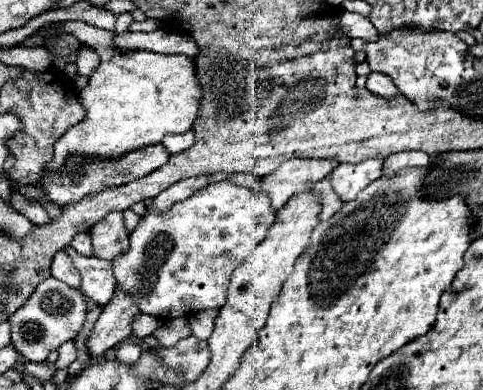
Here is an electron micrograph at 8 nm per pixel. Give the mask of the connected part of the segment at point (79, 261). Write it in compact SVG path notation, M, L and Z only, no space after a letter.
M63 247L63 251L71 257L73 265L81 273L81 291L95 303L105 305L115 293L115 279L111 261L79 255L73 247Z

